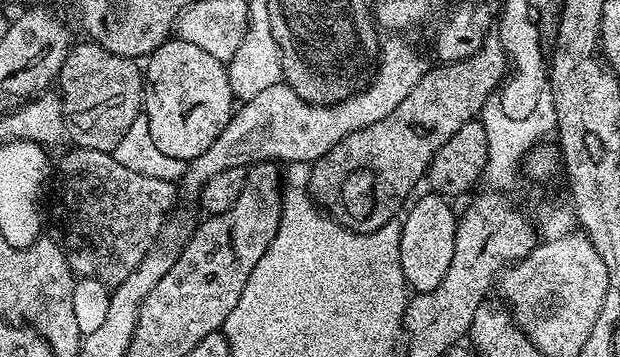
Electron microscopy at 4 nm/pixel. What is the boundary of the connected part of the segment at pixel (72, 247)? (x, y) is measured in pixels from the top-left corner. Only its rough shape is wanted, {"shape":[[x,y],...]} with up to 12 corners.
{"shape":[[113,153],[61,161],[69,267],[123,283],[179,193]]}

